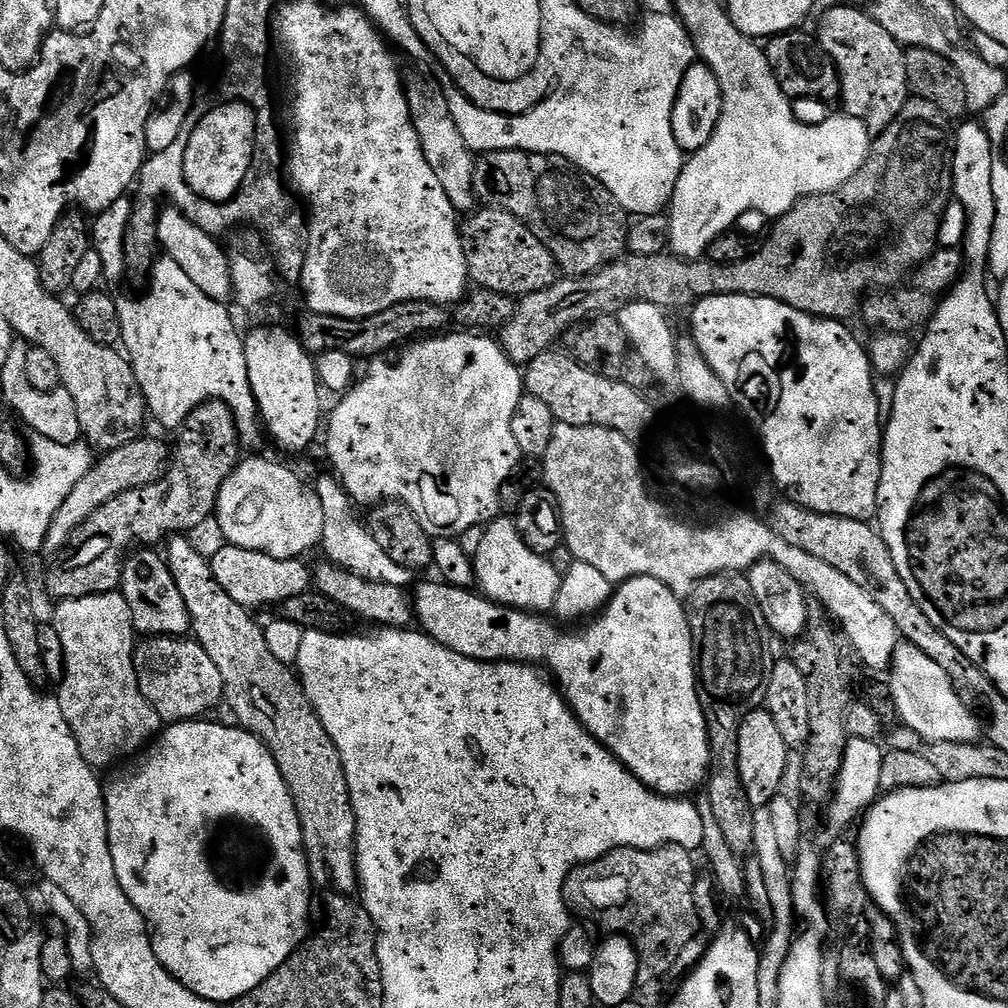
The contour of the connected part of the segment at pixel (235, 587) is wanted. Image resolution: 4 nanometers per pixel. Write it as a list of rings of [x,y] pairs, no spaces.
[[[225,543],[216,553],[211,553],[210,563],[214,570],[214,578],[234,602],[249,610],[264,608],[267,604],[280,606],[284,601],[298,594],[309,591],[310,568],[303,559],[279,560],[265,552],[255,552]]]

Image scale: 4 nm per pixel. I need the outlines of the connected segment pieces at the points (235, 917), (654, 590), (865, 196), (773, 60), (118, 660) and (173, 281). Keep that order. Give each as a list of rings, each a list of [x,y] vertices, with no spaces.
[[[201,718],[169,723],[159,733],[155,743],[143,754],[137,755],[121,776],[114,777],[112,785],[107,785],[104,805],[108,819],[110,854],[114,858],[114,874],[118,874],[119,888],[126,894],[126,898],[130,898],[130,902],[134,902],[134,906],[143,914],[158,962],[194,994],[212,1000],[218,1006],[226,1006],[270,978],[270,974],[274,974],[274,970],[278,970],[278,966],[282,966],[282,962],[286,962],[286,958],[290,958],[290,954],[304,943],[310,932],[308,915],[312,912],[314,885],[308,872],[308,859],[304,853],[296,807],[278,770],[278,762],[274,762],[270,750],[253,732],[246,732],[239,726],[227,728],[224,724],[208,722]]]
[[[635,576],[632,580],[623,581],[623,583],[621,583],[619,587],[613,591],[611,600],[609,600],[608,603],[604,605],[604,611],[599,613],[599,615],[597,615],[591,622],[585,623],[583,625],[583,628],[585,627],[584,632],[567,632],[567,630],[564,629],[567,627],[561,626],[555,619],[549,618],[547,615],[520,611],[518,608],[510,608],[504,604],[493,602],[488,598],[488,596],[484,594],[477,594],[478,596],[475,596],[475,591],[466,588],[456,588],[452,584],[445,584],[443,582],[435,583],[436,584],[420,584],[417,586],[417,588],[414,588],[414,616],[425,636],[428,636],[432,640],[436,640],[442,646],[446,646],[450,650],[454,650],[454,654],[462,654],[471,660],[482,660],[485,662],[515,662],[529,666],[541,666],[540,664],[545,664],[545,666],[548,667],[549,672],[547,672],[547,675],[554,681],[555,687],[558,689],[560,695],[563,696],[569,708],[571,708],[572,713],[576,715],[576,719],[579,720],[583,728],[587,730],[589,734],[595,738],[595,740],[598,741],[602,747],[604,747],[608,752],[612,753],[612,755],[615,756],[621,764],[623,764],[624,769],[627,772],[632,772],[639,780],[642,781],[642,783],[644,783],[648,788],[651,788],[652,791],[656,792],[660,796],[667,796],[669,798],[688,798],[693,795],[691,792],[694,791],[695,788],[699,786],[699,784],[701,787],[701,785],[707,781],[710,765],[712,762],[712,755],[710,754],[710,746],[708,745],[708,727],[706,726],[706,718],[704,717],[704,711],[700,705],[700,689],[698,687],[698,677],[696,675],[696,652],[692,648],[692,631],[688,625],[688,613],[686,611],[685,605],[682,603],[681,597],[674,595],[672,591],[666,586],[662,586],[662,582],[658,582],[658,578]]]
[[[910,98],[905,102],[902,106],[902,110],[898,114],[898,118],[894,118],[894,122],[890,122],[890,126],[886,126],[886,130],[884,132],[879,133],[873,139],[872,148],[868,152],[868,157],[866,158],[866,162],[862,162],[862,170],[858,170],[858,174],[854,174],[854,178],[850,178],[850,182],[846,182],[843,184],[838,190],[834,190],[833,192],[827,192],[826,194],[822,194],[821,196],[808,196],[805,200],[799,200],[793,208],[791,208],[784,216],[779,217],[775,221],[776,224],[772,228],[772,233],[769,234],[768,237],[764,240],[764,245],[761,246],[760,249],[753,251],[747,258],[745,258],[742,262],[734,262],[733,264],[719,264],[718,262],[714,262],[713,260],[707,258],[701,258],[699,260],[682,260],[678,256],[674,256],[671,254],[661,254],[658,256],[633,256],[629,255],[627,258],[621,258],[618,260],[612,261],[610,264],[605,264],[603,266],[597,267],[595,269],[596,276],[580,276],[577,280],[564,280],[564,278],[557,279],[555,284],[551,284],[549,288],[543,288],[540,292],[532,292],[528,296],[521,296],[519,297],[516,309],[514,310],[514,314],[510,318],[508,322],[504,324],[504,327],[499,329],[498,332],[498,343],[500,349],[511,358],[512,363],[517,366],[527,366],[530,362],[534,362],[534,358],[538,358],[538,354],[542,354],[543,352],[549,351],[553,347],[552,344],[561,339],[564,333],[568,331],[568,329],[574,327],[578,322],[582,322],[583,320],[589,319],[597,314],[616,314],[619,313],[620,309],[625,308],[628,304],[637,304],[638,302],[650,302],[654,306],[658,306],[659,308],[663,308],[665,310],[673,310],[672,308],[685,308],[685,310],[691,309],[699,300],[705,300],[706,298],[710,298],[711,296],[765,296],[766,298],[774,298],[778,302],[782,302],[786,306],[794,306],[794,310],[802,310],[806,314],[810,314],[811,316],[820,316],[824,320],[839,320],[841,322],[847,321],[847,316],[851,314],[852,311],[859,309],[861,307],[862,301],[865,299],[866,294],[871,293],[873,290],[887,290],[890,288],[895,288],[897,285],[901,283],[900,280],[903,276],[911,277],[913,273],[915,273],[916,269],[919,268],[922,262],[926,262],[926,258],[930,258],[932,253],[936,251],[940,239],[938,238],[938,230],[940,229],[940,223],[942,222],[942,214],[944,213],[944,206],[948,203],[949,200],[953,199],[952,195],[952,158],[950,155],[950,149],[954,143],[953,137],[950,135],[950,128],[948,132],[948,124],[950,124],[949,117],[945,116],[942,110],[938,110],[938,106],[934,106],[930,102],[926,102],[925,100],[917,100],[915,98]]]
[[[805,30],[782,32],[767,41],[766,51],[778,86],[793,101],[817,100],[820,104],[840,100],[840,72],[819,39]]]
[[[117,590],[86,598],[61,600],[55,607],[54,623],[58,638],[62,638],[64,651],[64,678],[58,684],[58,699],[62,714],[78,742],[78,750],[82,750],[82,758],[86,758],[89,766],[97,770],[108,768],[119,760],[127,761],[135,757],[161,731],[162,721],[138,686],[136,667],[132,661],[136,653],[138,633],[132,624],[130,606],[126,606],[124,593]]]
[[[169,258],[161,259],[151,265],[152,285],[148,288],[148,296],[140,296],[137,300],[121,299],[116,309],[120,315],[122,348],[144,395],[147,411],[162,427],[176,430],[195,408],[207,400],[220,400],[230,410],[235,407],[233,400],[254,401],[254,390],[250,390],[244,342],[241,333],[236,333],[236,324],[228,313],[229,305],[198,290],[178,263]]]

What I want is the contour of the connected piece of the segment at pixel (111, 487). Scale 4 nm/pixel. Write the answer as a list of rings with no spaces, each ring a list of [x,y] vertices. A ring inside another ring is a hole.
[[[147,434],[126,442],[126,446],[118,446],[112,452],[103,453],[93,463],[86,478],[76,480],[74,490],[70,490],[66,502],[62,502],[62,506],[58,506],[58,514],[54,514],[54,520],[50,522],[50,528],[46,534],[43,551],[52,552],[51,554],[63,552],[64,547],[68,544],[68,539],[74,534],[74,530],[82,522],[86,522],[86,518],[90,518],[90,514],[94,514],[94,510],[98,510],[98,506],[102,506],[108,500],[118,498],[118,494],[131,488],[145,488],[147,484],[156,483],[165,471],[169,456],[170,448],[167,448],[162,441],[155,440],[154,437],[147,436]]]

